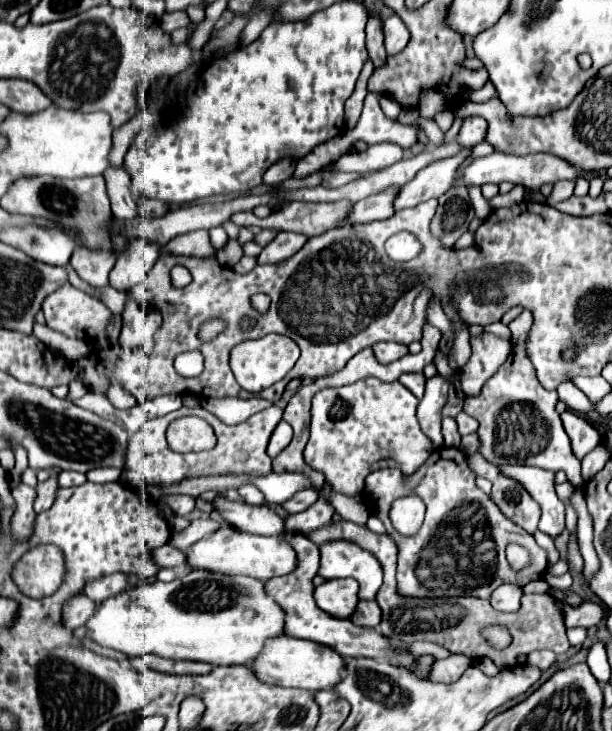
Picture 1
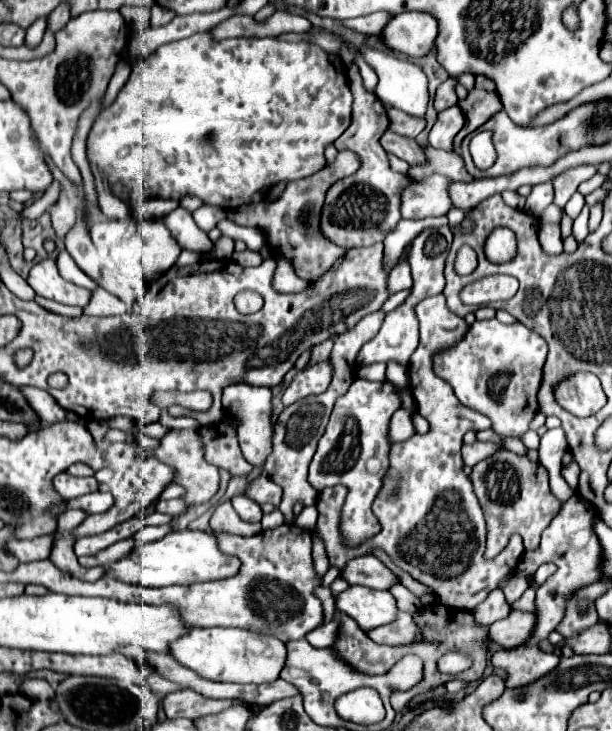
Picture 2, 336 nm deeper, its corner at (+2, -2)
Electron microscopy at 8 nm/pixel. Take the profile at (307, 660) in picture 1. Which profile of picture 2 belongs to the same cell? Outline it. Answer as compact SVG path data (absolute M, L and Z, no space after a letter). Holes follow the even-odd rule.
M190 629L188 635L178 639L172 647L172 657L196 671L200 677L210 681L228 681L228 683L270 683L276 681L282 667L286 665L286 643L276 637L266 637L262 633L250 633L248 629Z

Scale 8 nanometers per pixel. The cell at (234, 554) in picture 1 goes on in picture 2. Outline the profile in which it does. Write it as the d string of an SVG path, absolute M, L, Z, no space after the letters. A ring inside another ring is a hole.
M186 529L186 531L172 531L160 541L136 547L128 557L110 565L108 575L124 583L134 585L140 583L142 587L168 587L232 577L234 573L238 573L240 565L242 563L238 561L238 557L222 553L218 549L218 539L214 537L214 533Z

